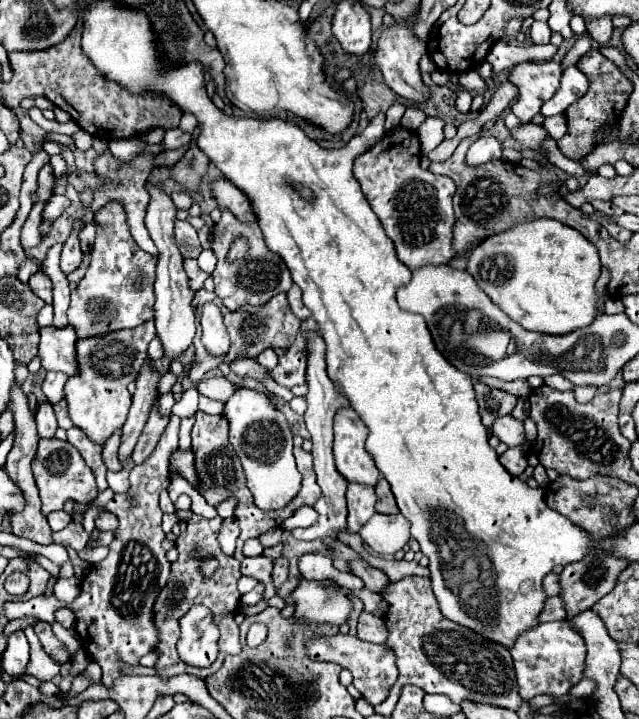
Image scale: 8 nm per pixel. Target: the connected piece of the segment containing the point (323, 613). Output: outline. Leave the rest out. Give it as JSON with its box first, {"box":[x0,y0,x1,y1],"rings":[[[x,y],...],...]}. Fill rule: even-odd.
{"box":[291,580,351,624],"rings":[[[299,580],[299,588],[291,594],[295,602],[295,618],[303,616],[307,620],[343,624],[349,618],[351,602],[337,590],[331,590],[335,582],[331,580]]]}

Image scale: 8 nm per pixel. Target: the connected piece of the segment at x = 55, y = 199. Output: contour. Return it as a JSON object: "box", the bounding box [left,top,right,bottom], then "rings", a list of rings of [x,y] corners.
{"box":[43,196,69,220],"rings":[[[51,196],[51,200],[47,202],[45,206],[45,212],[43,212],[43,218],[45,220],[51,220],[51,218],[59,218],[63,214],[65,208],[69,208],[69,198],[67,196]]]}

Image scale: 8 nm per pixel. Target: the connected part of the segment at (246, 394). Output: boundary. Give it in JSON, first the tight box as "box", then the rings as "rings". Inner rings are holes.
{"box":[225,388,301,510],"rings":[[[241,388],[225,404],[225,418],[229,420],[229,444],[243,464],[247,486],[253,492],[255,504],[261,510],[281,510],[301,490],[301,474],[293,458],[293,432],[287,418],[277,410],[269,398],[257,390]]]}

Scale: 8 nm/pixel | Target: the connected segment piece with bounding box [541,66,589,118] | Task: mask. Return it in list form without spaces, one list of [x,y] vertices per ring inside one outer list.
[[[569,66],[563,74],[561,88],[557,90],[557,94],[551,100],[547,100],[543,104],[541,114],[545,118],[561,114],[561,110],[567,110],[569,104],[573,104],[577,98],[581,98],[587,92],[587,84],[589,84],[589,80],[585,78],[585,74],[579,72],[575,66]]]

